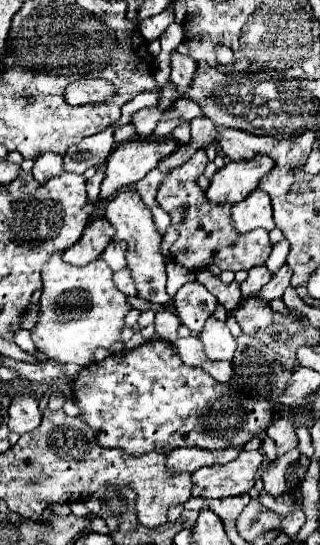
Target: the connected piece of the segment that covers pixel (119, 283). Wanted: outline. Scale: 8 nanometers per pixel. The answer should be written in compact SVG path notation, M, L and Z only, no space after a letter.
M120 269L118 273L114 273L114 283L124 295L136 295L138 293L134 287L134 279L132 279L128 269Z

